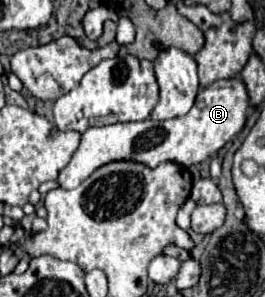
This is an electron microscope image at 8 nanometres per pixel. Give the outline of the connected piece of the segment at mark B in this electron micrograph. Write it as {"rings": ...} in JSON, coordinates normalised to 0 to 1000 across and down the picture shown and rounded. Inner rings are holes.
{"rings":[[[909,266],[811,273],[766,293],[736,333],[736,354],[706,387],[653,394],[630,407],[517,407],[517,414],[434,414],[389,428],[343,428],[306,455],[306,481],[275,515],[253,562],[223,576],[215,616],[238,636],[283,636],[358,569],[419,542],[509,542],[585,569],[600,549],[645,542],[691,562],[751,556],[781,529],[804,529],[849,481],[864,481],[925,421],[925,380],[940,360],[940,320]]]}

